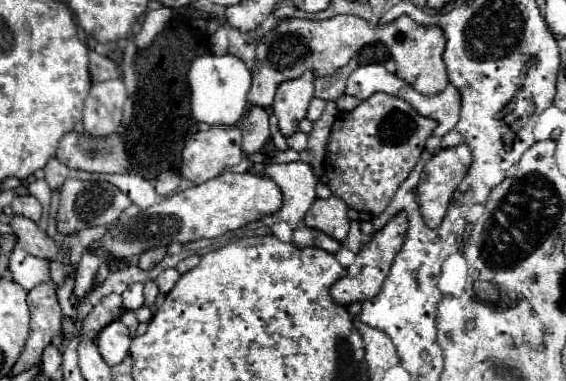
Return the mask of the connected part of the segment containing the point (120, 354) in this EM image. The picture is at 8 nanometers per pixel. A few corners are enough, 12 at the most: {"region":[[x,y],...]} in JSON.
{"region":[[115,319],[97,335],[107,365],[121,363],[131,345],[129,329]]}

